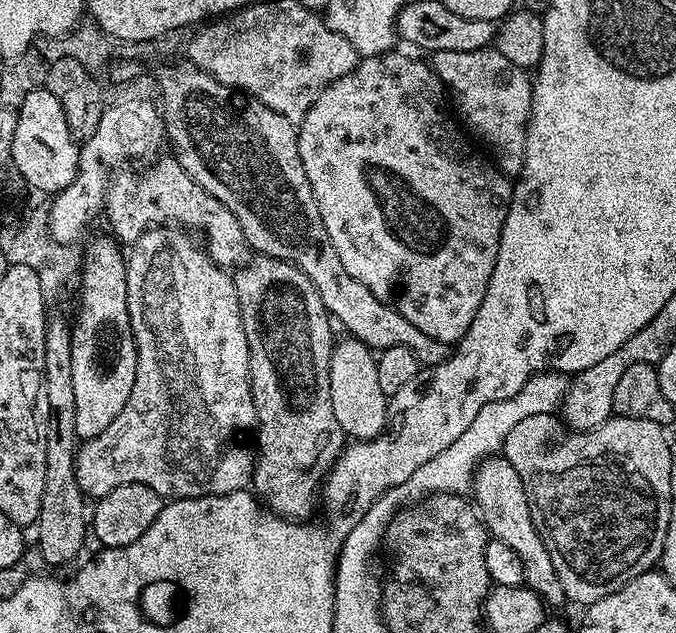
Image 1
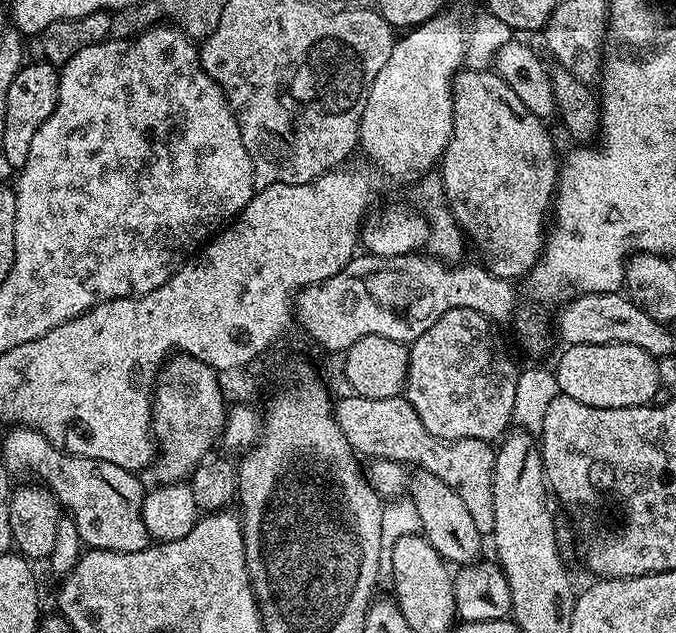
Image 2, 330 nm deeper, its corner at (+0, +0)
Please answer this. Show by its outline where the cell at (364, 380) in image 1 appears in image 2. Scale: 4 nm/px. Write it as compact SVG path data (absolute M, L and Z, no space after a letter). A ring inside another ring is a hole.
M423 470L413 471L410 476L410 499L418 510L420 532L449 565L463 566L481 559L482 534L478 526L474 526L474 518L470 518L466 502L462 502L462 498L458 498L458 494L442 482L442 478Z

